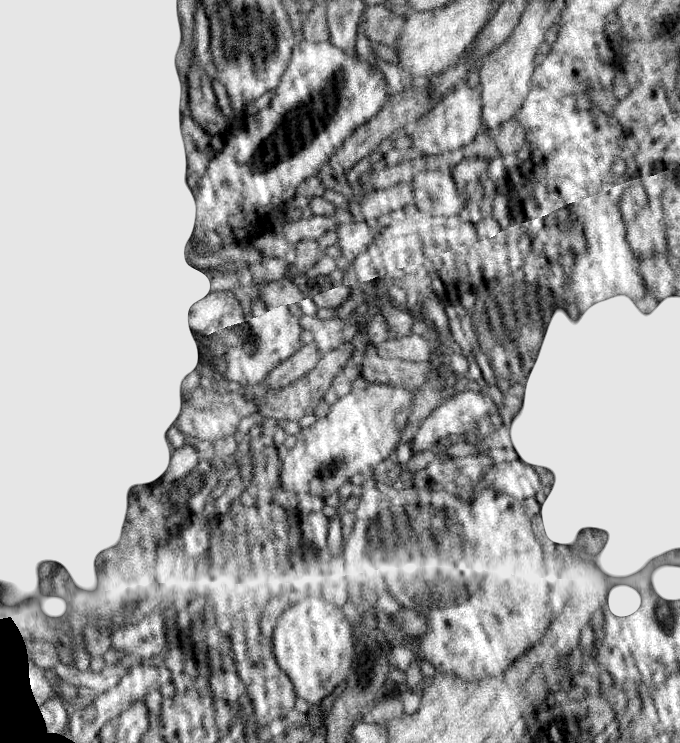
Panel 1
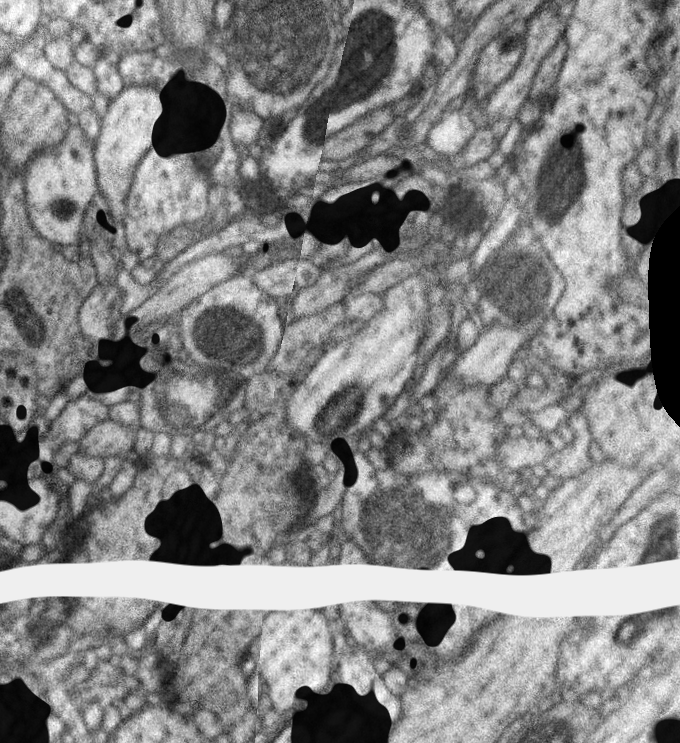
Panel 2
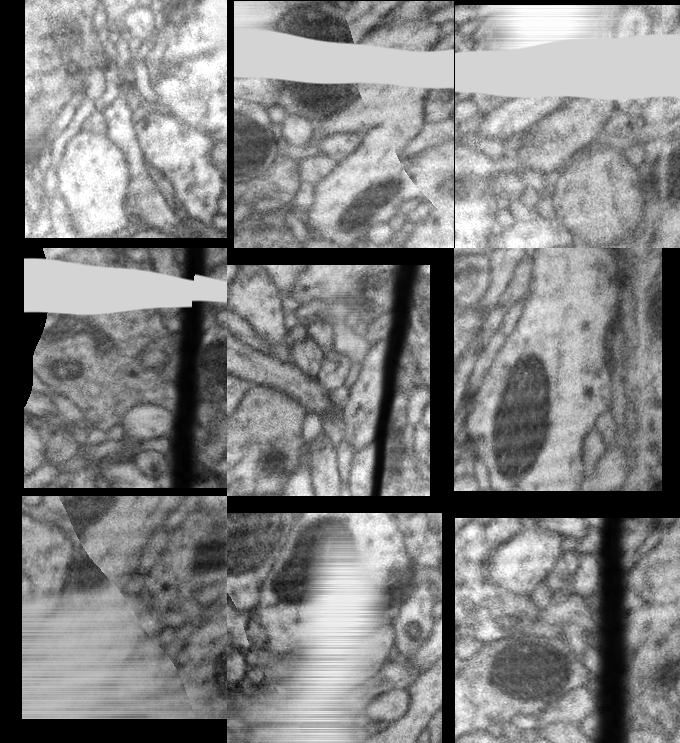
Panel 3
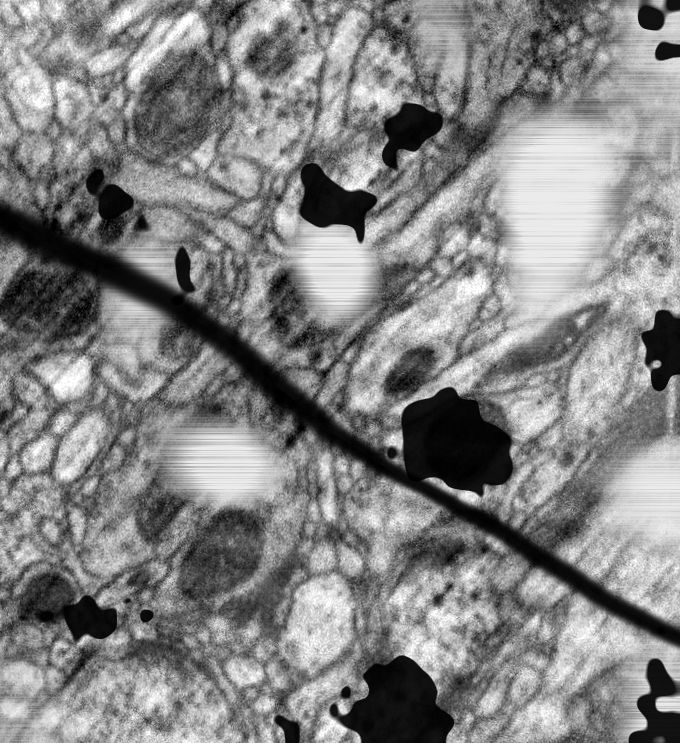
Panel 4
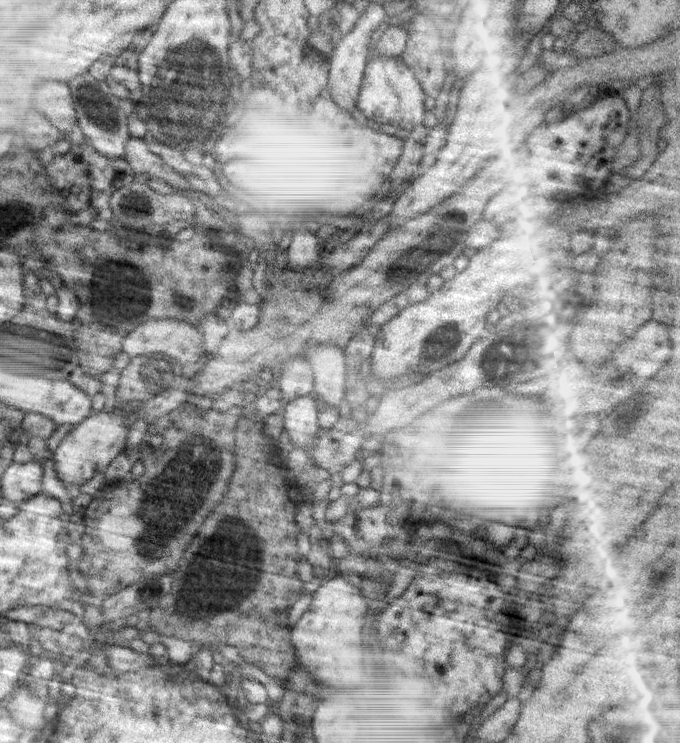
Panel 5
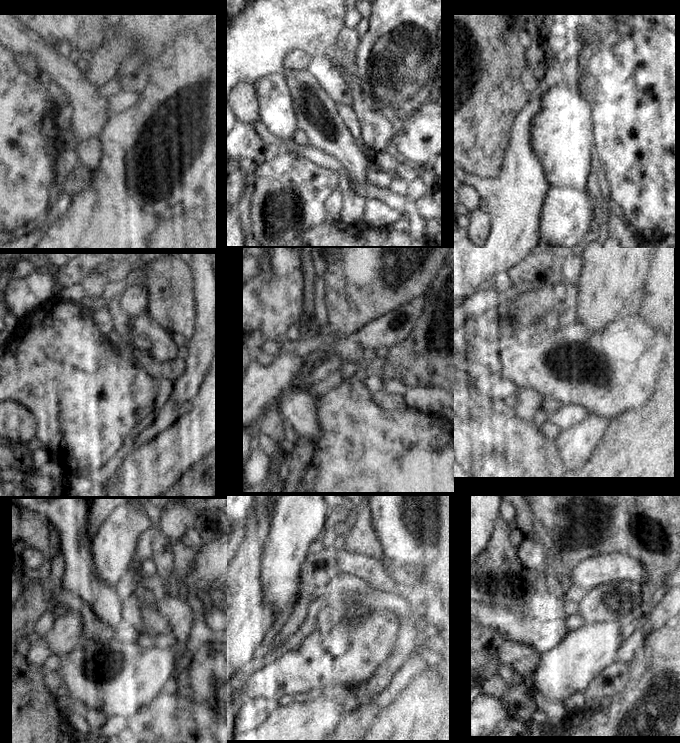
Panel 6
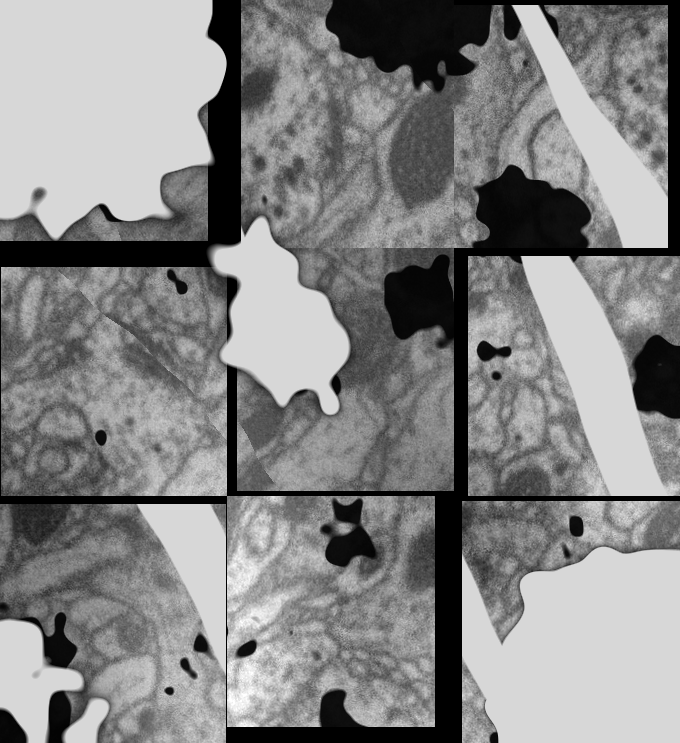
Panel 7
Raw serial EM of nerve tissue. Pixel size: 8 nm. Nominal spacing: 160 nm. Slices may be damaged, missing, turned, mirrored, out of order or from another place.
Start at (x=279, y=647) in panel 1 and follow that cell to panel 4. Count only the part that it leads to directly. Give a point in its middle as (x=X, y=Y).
(x=318, y=633)

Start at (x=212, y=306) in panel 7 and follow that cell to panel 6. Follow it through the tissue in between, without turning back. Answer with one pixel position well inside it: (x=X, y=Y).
(x=207, y=291)

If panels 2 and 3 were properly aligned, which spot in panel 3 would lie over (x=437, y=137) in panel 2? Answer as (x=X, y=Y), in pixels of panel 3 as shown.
(x=404, y=647)

